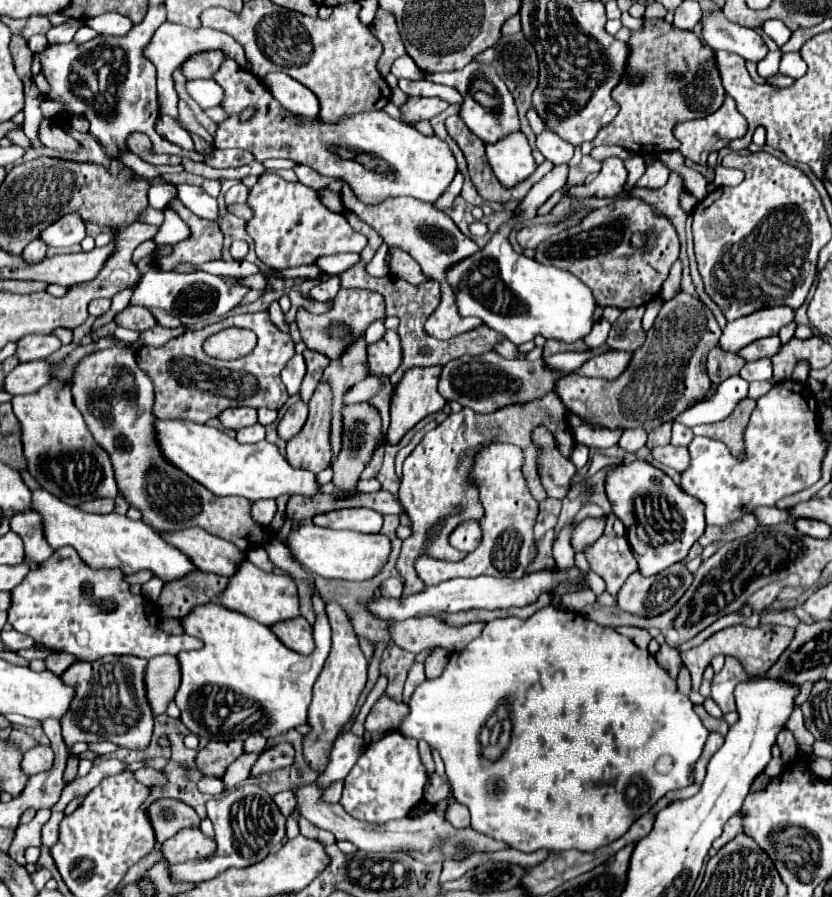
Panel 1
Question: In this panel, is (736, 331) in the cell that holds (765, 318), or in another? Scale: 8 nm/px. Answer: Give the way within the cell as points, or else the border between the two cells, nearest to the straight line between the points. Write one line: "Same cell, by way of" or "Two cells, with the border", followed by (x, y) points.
Same cell, by way of (751, 328)

